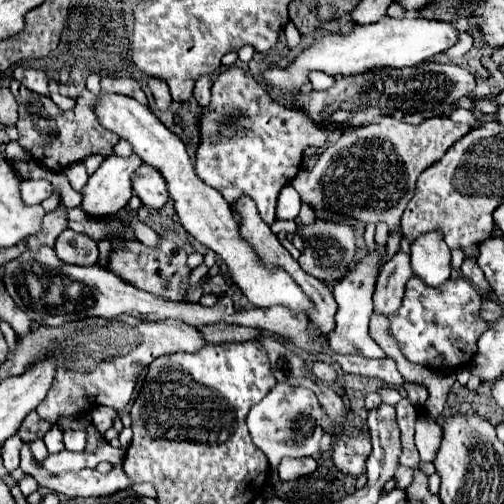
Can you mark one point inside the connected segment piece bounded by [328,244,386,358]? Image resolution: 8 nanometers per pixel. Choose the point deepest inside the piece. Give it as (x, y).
(353, 294)

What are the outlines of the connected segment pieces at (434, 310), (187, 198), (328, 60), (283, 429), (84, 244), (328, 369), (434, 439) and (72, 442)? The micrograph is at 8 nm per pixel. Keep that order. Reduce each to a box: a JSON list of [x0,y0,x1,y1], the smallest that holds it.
[[388,276,490,370],[96,92,310,314],[264,16,458,88],[246,384,324,468],[54,230,98,266],[312,362,338,384],[416,418,442,460],[64,430,86,452]]

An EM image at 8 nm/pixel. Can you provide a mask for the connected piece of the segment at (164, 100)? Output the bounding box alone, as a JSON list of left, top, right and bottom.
[148,76,172,110]

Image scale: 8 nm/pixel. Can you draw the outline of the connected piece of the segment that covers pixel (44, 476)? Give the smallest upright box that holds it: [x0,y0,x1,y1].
[20,444,132,498]

